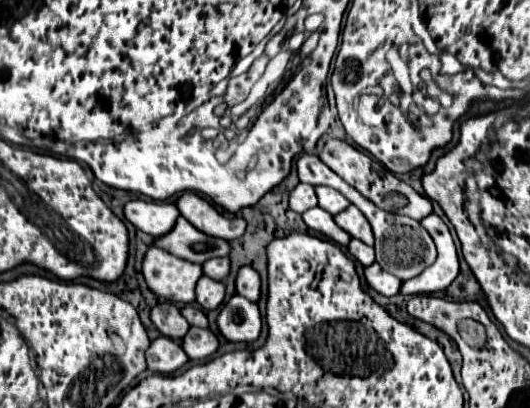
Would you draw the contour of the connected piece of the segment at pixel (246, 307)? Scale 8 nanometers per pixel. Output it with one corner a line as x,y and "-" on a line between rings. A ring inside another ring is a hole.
235,294
217,318
221,334
231,342
253,342
261,334
261,312
255,302

